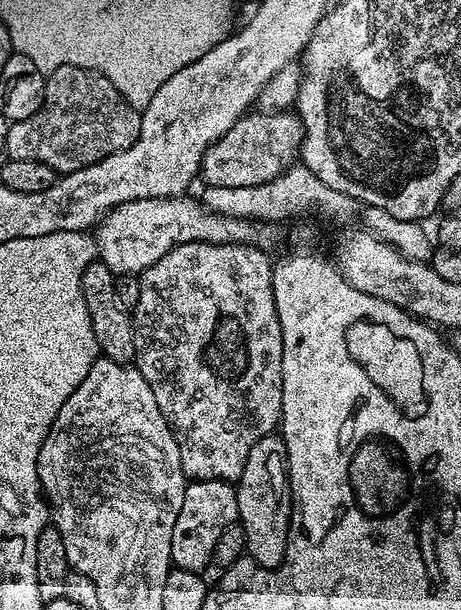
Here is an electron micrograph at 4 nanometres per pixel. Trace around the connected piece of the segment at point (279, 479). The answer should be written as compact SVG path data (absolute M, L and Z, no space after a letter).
M281 435L260 438L248 450L248 462L236 482L238 519L246 539L246 556L261 568L278 568L286 560L286 539L290 533L290 474L286 466L286 447Z

